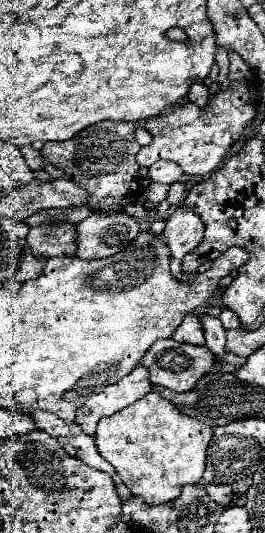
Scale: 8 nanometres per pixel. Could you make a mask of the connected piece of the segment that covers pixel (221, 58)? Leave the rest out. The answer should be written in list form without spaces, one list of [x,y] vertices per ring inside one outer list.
[[[217,47],[215,61],[219,65],[219,83],[223,83],[227,77],[227,69],[229,69],[229,57],[227,57],[227,51],[223,47]]]

